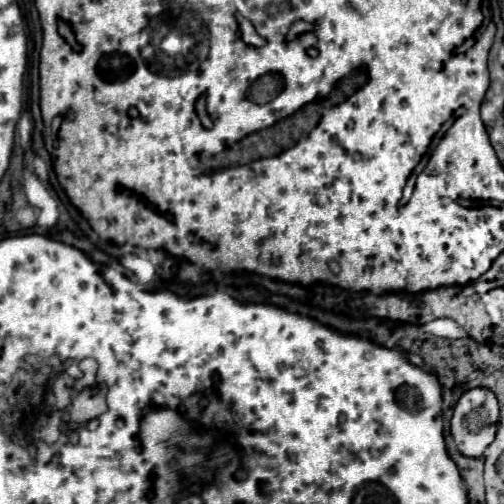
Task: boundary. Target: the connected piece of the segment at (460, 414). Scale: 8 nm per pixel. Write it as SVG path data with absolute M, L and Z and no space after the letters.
M489 389L465 391L461 395L461 399L457 401L457 405L453 409L453 417L451 417L451 435L453 435L457 449L465 457L481 457L485 447L491 445L495 439L497 421L499 421L499 403L497 403L497 397L493 393L489 393Z

